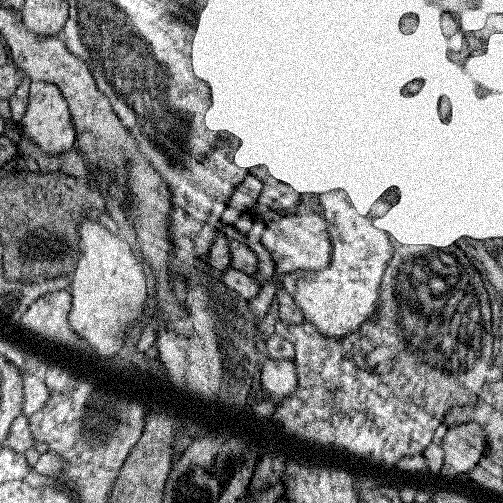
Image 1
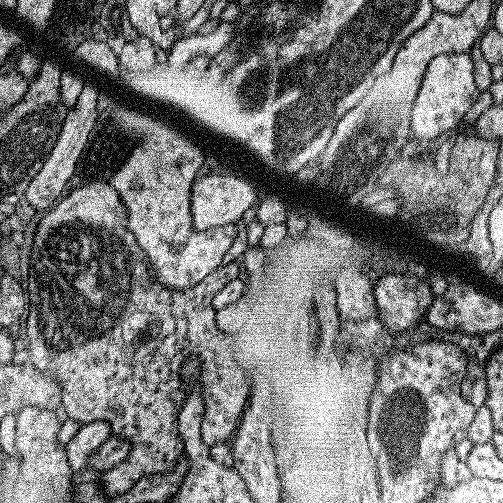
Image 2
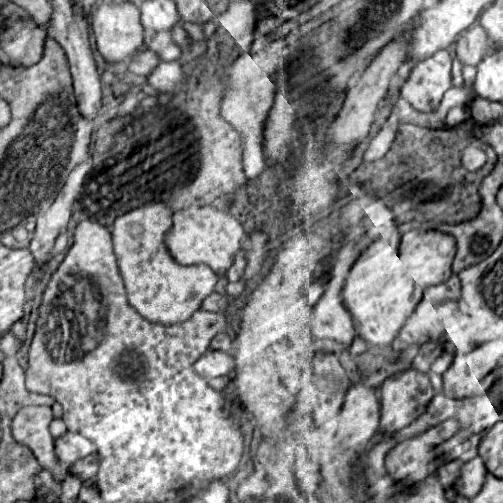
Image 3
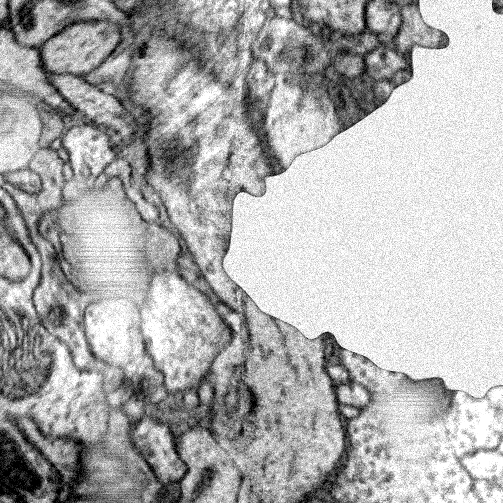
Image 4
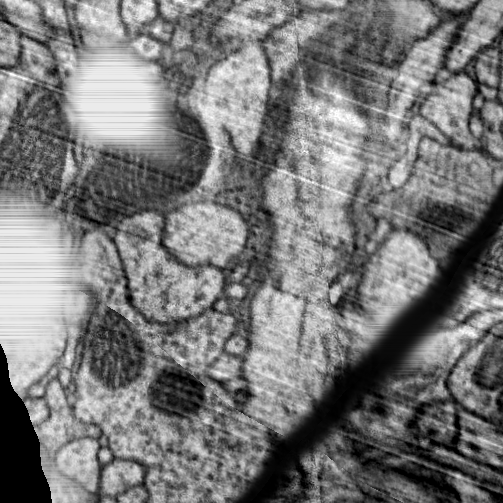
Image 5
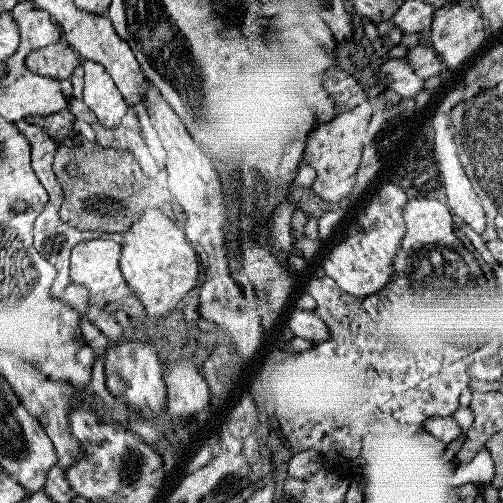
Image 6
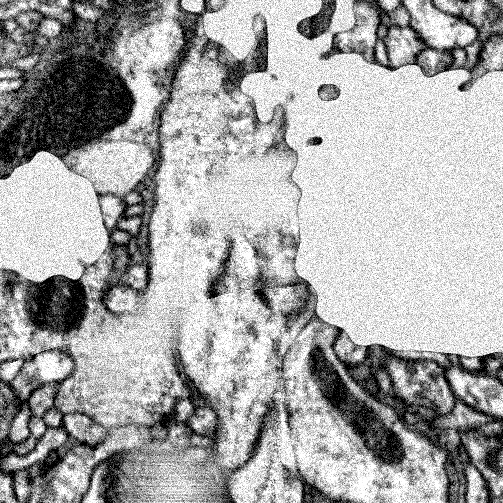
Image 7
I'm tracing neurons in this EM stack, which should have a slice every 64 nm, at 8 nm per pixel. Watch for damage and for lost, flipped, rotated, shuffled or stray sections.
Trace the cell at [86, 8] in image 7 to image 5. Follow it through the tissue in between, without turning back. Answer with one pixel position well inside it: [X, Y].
[183, 40]

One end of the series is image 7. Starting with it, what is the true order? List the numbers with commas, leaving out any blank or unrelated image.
7, 4, 5, 3, 6, 1, 2

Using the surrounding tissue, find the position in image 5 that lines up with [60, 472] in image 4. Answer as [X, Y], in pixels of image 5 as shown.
[448, 370]

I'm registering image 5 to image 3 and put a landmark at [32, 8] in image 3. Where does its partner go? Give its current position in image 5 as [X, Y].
[11, 11]

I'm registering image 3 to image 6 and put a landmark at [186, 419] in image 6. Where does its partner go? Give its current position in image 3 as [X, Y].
[365, 420]

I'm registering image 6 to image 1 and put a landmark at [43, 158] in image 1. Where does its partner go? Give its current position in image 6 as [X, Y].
[99, 132]

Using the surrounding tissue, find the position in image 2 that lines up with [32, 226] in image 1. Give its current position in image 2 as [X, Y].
[442, 205]

